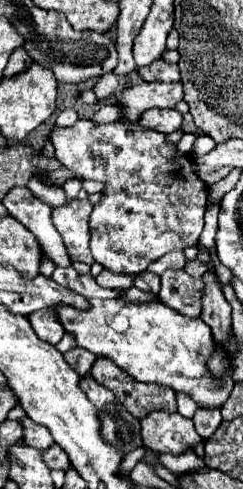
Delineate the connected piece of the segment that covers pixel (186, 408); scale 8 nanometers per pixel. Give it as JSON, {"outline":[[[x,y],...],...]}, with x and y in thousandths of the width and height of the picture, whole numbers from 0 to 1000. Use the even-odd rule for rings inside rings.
{"outline":[[[724,804],[724,820],[733,820],[733,845],[757,849],[757,853],[774,853],[774,857],[815,836],[815,828],[798,824],[798,816],[782,808],[765,808],[765,804]]]}

